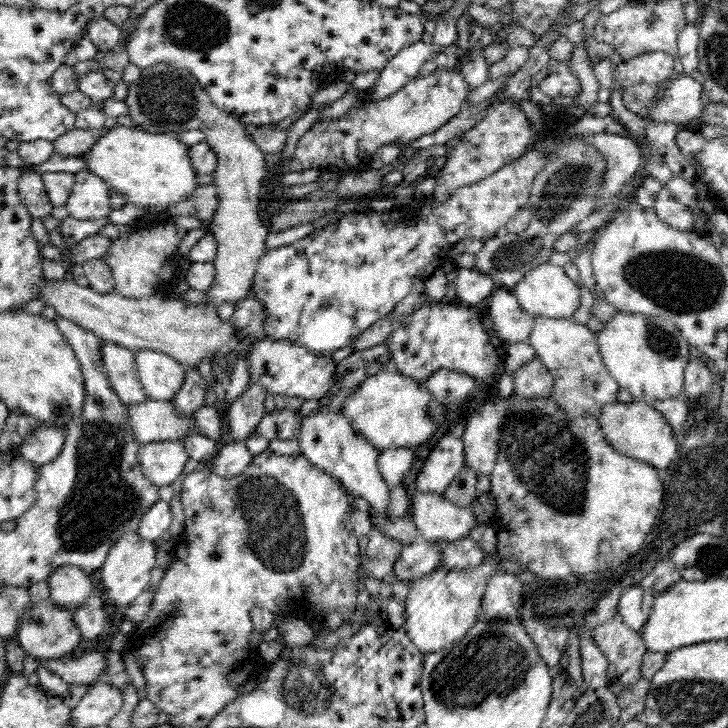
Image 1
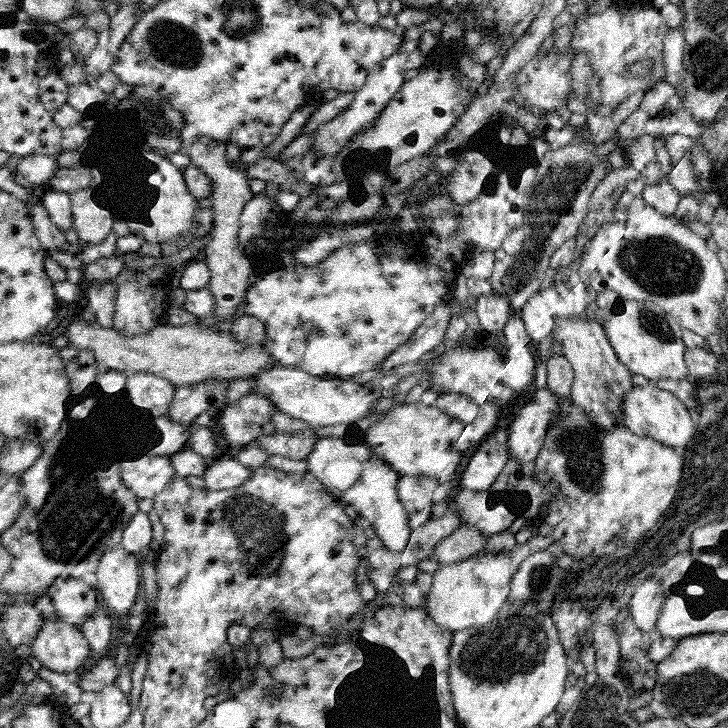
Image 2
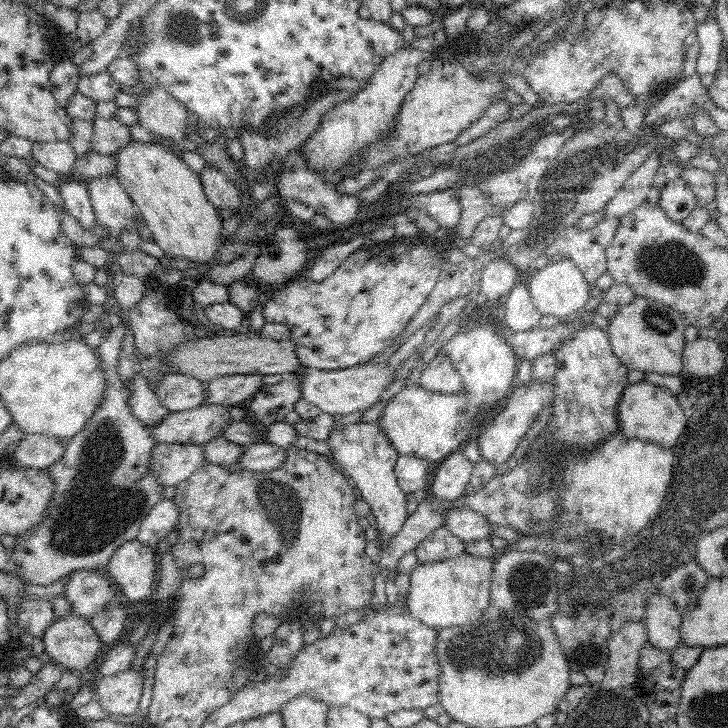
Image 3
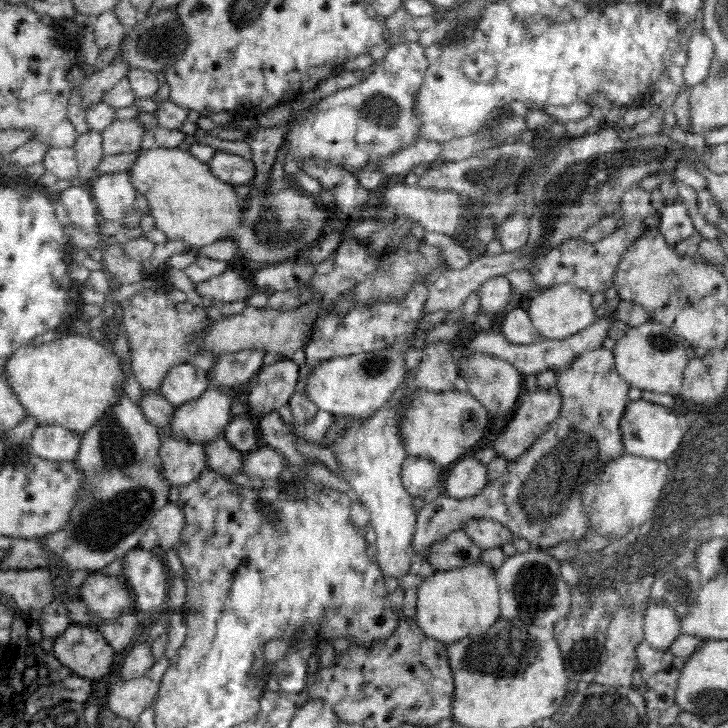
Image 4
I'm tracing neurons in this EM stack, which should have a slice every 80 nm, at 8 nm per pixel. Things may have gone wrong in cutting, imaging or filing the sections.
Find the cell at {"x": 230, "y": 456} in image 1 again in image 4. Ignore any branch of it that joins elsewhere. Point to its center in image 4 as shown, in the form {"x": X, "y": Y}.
{"x": 265, "y": 463}

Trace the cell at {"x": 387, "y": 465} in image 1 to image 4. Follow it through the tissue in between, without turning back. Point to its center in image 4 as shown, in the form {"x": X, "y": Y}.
{"x": 419, "y": 476}

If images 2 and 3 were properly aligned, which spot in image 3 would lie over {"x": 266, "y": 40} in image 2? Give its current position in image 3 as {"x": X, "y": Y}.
{"x": 275, "y": 22}

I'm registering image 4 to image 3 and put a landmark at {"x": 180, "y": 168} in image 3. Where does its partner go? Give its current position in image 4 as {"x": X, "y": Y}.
{"x": 182, "y": 156}

